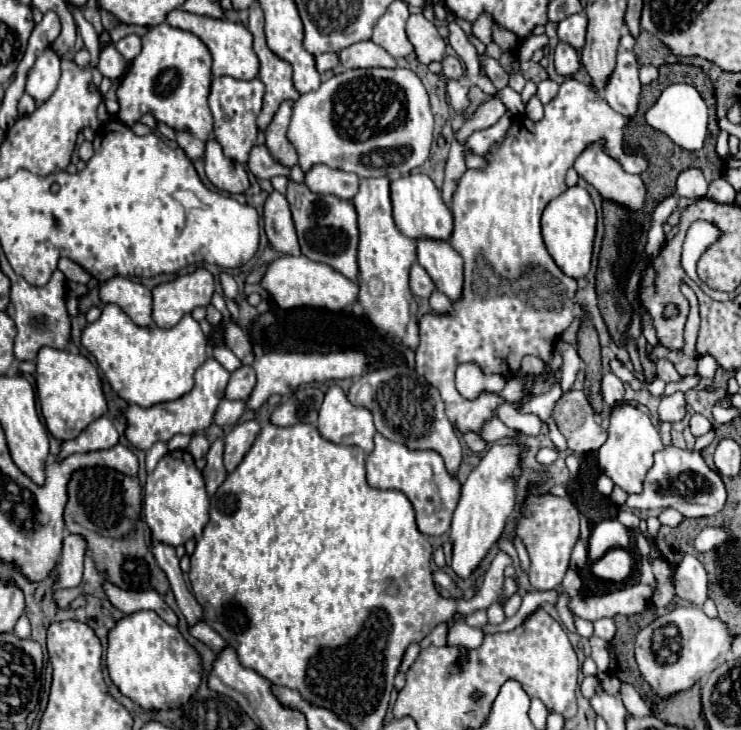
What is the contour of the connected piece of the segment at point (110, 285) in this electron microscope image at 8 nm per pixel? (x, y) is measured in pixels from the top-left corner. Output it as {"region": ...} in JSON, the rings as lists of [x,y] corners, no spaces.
{"region":[[[111,277],[99,287],[99,299],[103,305],[115,303],[119,305],[133,323],[147,327],[153,323],[151,319],[151,291],[141,285],[133,283],[127,277]]]}

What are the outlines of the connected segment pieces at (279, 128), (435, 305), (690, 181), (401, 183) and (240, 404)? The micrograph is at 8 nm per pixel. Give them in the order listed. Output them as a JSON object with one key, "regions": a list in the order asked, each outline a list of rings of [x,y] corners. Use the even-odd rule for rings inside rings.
{"regions":[[[[285,101],[279,111],[275,113],[271,125],[265,131],[267,137],[267,149],[271,157],[277,163],[283,163],[285,167],[297,165],[297,153],[293,145],[287,141],[287,127],[289,127],[289,117],[291,117],[291,105],[293,101]]],[[[437,289],[431,293],[429,303],[431,303],[431,309],[433,309],[435,313],[447,313],[447,311],[451,311],[451,301],[447,299],[447,295],[443,295],[443,293],[437,291]]],[[[687,169],[677,177],[677,195],[689,199],[701,199],[707,191],[707,179],[699,169]]],[[[409,173],[391,181],[391,201],[393,201],[393,219],[399,231],[411,239],[449,239],[453,231],[453,217],[449,207],[441,199],[441,191],[435,183],[423,173]]],[[[221,399],[217,411],[215,411],[215,417],[213,421],[219,425],[219,427],[229,427],[229,425],[235,425],[237,419],[243,415],[245,411],[245,401],[229,401],[229,399]]]]}

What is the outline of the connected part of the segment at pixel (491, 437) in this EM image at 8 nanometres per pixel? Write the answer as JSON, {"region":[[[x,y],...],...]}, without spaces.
{"region":[[[493,418],[485,423],[481,430],[481,436],[488,445],[494,443],[511,443],[518,440],[515,430],[507,426],[498,418]]]}

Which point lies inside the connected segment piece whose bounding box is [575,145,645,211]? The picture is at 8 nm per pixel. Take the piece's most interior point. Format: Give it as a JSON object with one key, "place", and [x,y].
{"place":[605,174]}

